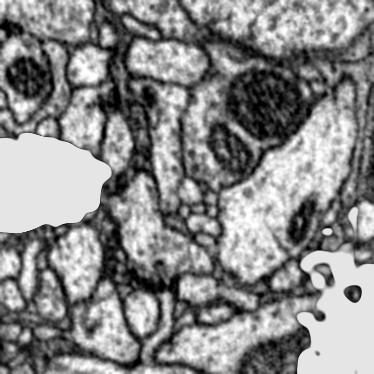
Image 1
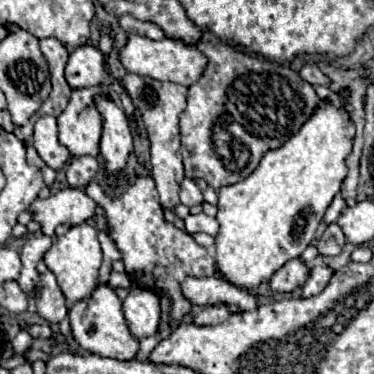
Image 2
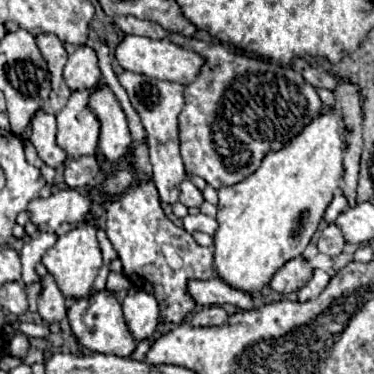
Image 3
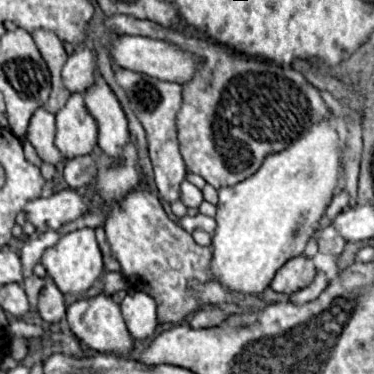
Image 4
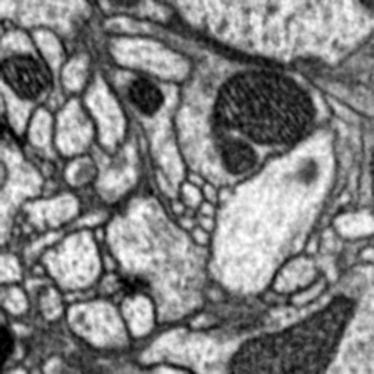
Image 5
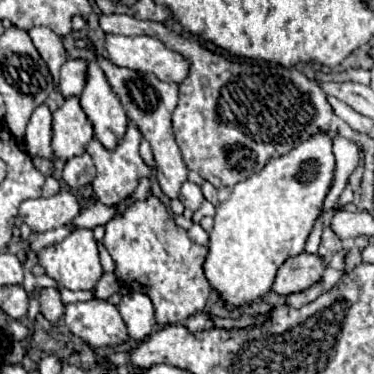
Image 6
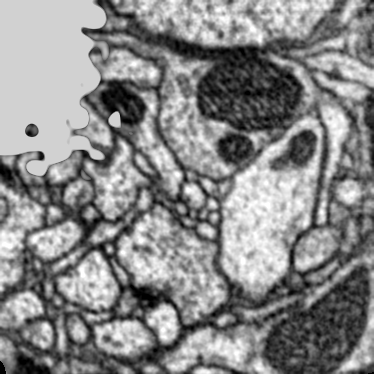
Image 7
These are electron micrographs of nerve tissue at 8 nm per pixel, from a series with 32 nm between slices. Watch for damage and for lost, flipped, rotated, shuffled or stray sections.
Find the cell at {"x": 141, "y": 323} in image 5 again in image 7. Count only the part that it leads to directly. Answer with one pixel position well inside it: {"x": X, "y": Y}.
{"x": 163, "y": 318}

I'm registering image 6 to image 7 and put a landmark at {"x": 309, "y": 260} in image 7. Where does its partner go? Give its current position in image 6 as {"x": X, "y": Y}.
{"x": 292, "y": 283}

